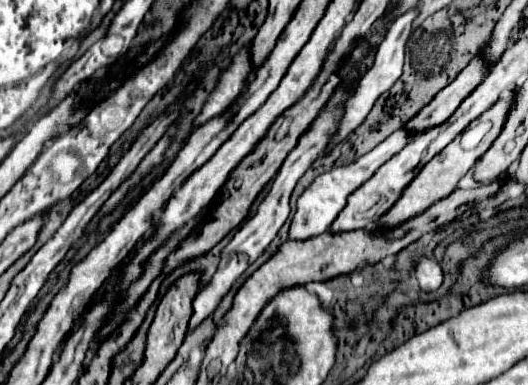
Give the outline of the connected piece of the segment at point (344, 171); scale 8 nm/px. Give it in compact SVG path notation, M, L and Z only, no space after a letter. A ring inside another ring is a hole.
M405 127L397 129L395 133L391 133L379 147L375 147L371 153L359 157L355 163L351 165L345 165L345 167L337 167L337 169L331 169L323 175L319 175L305 191L303 195L299 197L297 201L297 213L293 217L293 223L291 223L291 231L289 231L289 239L307 239L307 237L313 237L313 235L319 235L319 233L325 233L331 223L335 221L335 217L341 213L341 209L347 205L347 197L359 189L369 177L373 177L373 173L385 163L389 161L393 155L397 155L405 145L411 143L411 139L415 139L415 135L411 135Z

